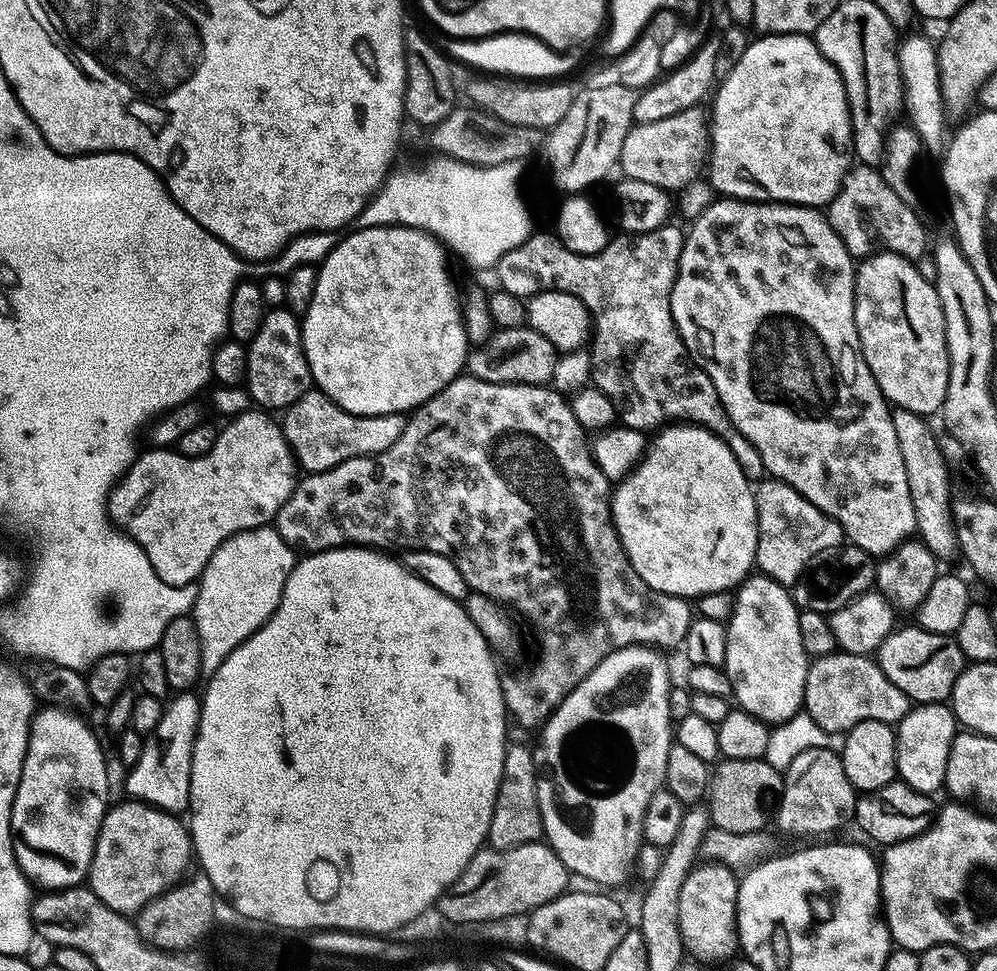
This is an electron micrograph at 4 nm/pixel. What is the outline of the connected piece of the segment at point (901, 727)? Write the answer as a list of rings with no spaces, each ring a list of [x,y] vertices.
[[[918,704],[909,707],[896,729],[896,774],[914,790],[936,794],[944,788],[946,762],[958,731],[958,721],[951,707],[943,704]]]

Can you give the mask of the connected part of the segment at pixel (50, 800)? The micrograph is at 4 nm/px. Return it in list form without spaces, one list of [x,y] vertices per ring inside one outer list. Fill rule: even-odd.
[[[44,706],[37,711],[36,715],[32,717],[32,732],[28,736],[28,749],[26,750],[26,758],[24,759],[24,765],[22,766],[22,778],[18,782],[18,790],[14,794],[14,802],[12,803],[12,849],[14,850],[14,854],[16,855],[16,865],[21,868],[24,872],[25,876],[28,877],[29,881],[33,885],[39,886],[41,884],[41,889],[44,890],[59,890],[62,888],[75,888],[77,886],[83,885],[85,883],[88,867],[92,864],[92,855],[94,854],[94,850],[96,849],[96,839],[98,838],[98,834],[100,833],[100,827],[102,826],[102,818],[104,817],[104,813],[108,811],[110,807],[110,799],[108,800],[108,764],[104,761],[104,752],[100,749],[100,740],[95,736],[94,733],[91,732],[90,729],[87,728],[86,725],[83,724],[81,717],[77,715],[77,713],[71,710],[65,710],[60,706]]]

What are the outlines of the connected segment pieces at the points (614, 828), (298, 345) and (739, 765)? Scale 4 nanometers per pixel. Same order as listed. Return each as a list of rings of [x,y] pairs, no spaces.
[[[633,646],[619,648],[611,652],[578,686],[569,696],[556,707],[555,712],[544,721],[542,731],[539,733],[540,745],[535,745],[536,758],[536,785],[538,786],[538,806],[542,810],[542,822],[544,823],[544,836],[546,842],[562,858],[562,862],[568,867],[573,877],[581,876],[584,880],[593,880],[593,885],[620,884],[627,878],[628,872],[633,871],[636,855],[640,845],[645,843],[644,819],[646,818],[646,806],[650,806],[650,798],[664,788],[664,775],[666,774],[666,754],[670,754],[674,743],[674,721],[670,714],[670,690],[674,687],[674,680],[668,677],[668,664],[664,661],[665,653],[651,646]]]
[[[276,306],[265,311],[258,334],[247,345],[248,378],[246,389],[253,405],[264,410],[288,408],[313,387],[310,366],[306,362],[304,343],[300,337],[302,324],[287,307]]]
[[[721,759],[711,769],[712,781],[708,784],[706,807],[712,828],[721,828],[730,834],[750,834],[765,831],[764,823],[770,816],[764,813],[764,795],[768,791],[779,793],[784,786],[781,769],[770,766],[767,760]]]

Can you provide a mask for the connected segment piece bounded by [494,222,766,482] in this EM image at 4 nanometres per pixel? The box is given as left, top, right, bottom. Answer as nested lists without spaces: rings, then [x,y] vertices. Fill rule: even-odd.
[[[675,222],[663,224],[658,230],[650,230],[649,232],[638,232],[635,234],[619,234],[613,235],[609,239],[608,245],[598,254],[574,254],[574,250],[570,250],[563,242],[555,236],[551,231],[540,232],[533,231],[532,235],[526,238],[526,242],[522,242],[522,246],[514,246],[514,250],[510,250],[510,254],[502,254],[502,258],[497,262],[494,275],[503,291],[514,294],[515,296],[537,296],[539,292],[565,292],[566,294],[574,294],[579,300],[588,307],[588,313],[592,316],[592,327],[594,329],[590,337],[590,351],[592,354],[592,384],[602,390],[602,394],[606,394],[606,398],[610,398],[610,402],[616,407],[616,415],[619,423],[625,428],[633,428],[639,432],[648,434],[653,430],[659,430],[665,426],[671,426],[677,422],[681,424],[694,424],[699,427],[710,430],[719,440],[726,442],[726,446],[730,446],[730,454],[734,454],[734,458],[738,458],[738,466],[742,466],[742,470],[748,480],[759,482],[765,479],[766,473],[762,458],[758,458],[758,450],[754,450],[754,446],[750,446],[750,442],[746,442],[746,438],[739,432],[730,422],[730,418],[726,414],[726,410],[722,406],[722,402],[718,398],[718,390],[714,390],[714,382],[710,382],[707,374],[701,370],[692,360],[691,354],[686,350],[686,346],[682,342],[682,338],[676,329],[676,323],[672,317],[670,310],[670,298],[672,297],[672,287],[676,281],[678,274],[678,266],[682,258],[682,246],[686,235],[685,229],[679,228]]]

